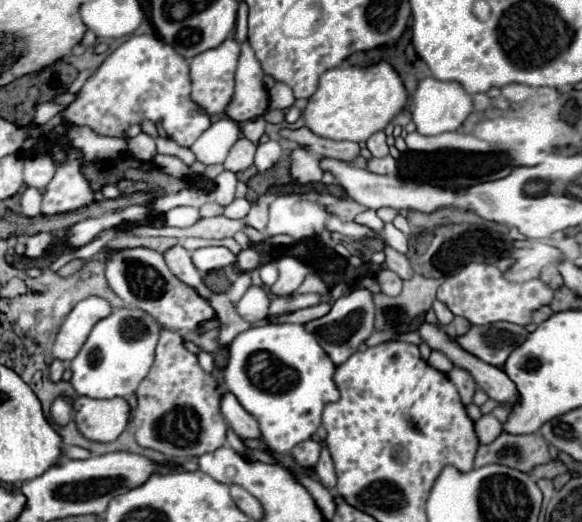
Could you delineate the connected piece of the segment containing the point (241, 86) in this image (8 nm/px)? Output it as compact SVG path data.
M248 43L242 45L240 63L236 69L234 99L226 109L226 115L238 123L262 117L268 109L268 91L262 83L264 71L254 57Z

